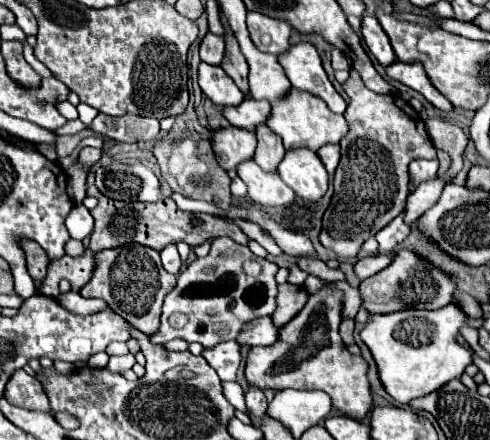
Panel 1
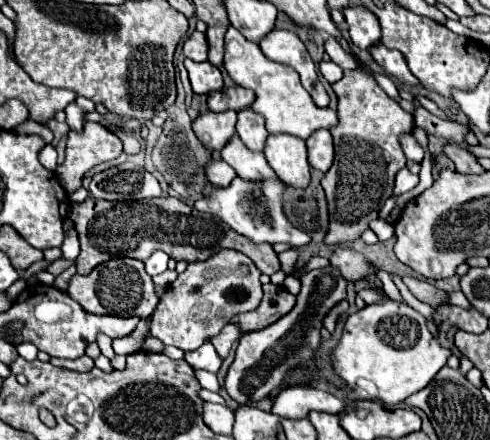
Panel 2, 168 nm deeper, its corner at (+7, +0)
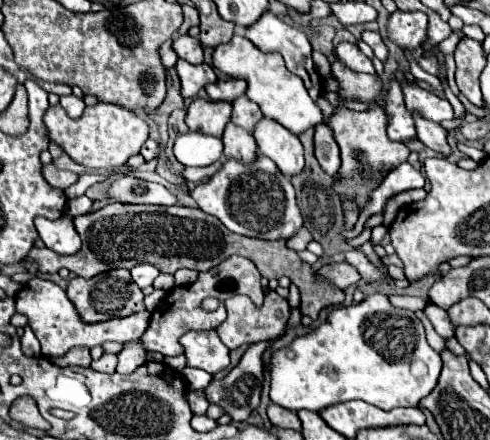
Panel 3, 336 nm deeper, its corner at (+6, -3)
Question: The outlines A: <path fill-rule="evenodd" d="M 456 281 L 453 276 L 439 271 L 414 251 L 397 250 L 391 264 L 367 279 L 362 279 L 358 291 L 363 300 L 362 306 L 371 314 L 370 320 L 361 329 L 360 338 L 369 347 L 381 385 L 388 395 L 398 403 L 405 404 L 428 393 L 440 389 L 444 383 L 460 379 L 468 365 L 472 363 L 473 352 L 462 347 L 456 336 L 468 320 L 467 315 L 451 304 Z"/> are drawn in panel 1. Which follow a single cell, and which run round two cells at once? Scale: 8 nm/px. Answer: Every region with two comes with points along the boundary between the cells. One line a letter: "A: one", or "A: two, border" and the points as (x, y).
A: two, border (450, 304), (435, 309), (412, 307), (392, 312), (371, 314)

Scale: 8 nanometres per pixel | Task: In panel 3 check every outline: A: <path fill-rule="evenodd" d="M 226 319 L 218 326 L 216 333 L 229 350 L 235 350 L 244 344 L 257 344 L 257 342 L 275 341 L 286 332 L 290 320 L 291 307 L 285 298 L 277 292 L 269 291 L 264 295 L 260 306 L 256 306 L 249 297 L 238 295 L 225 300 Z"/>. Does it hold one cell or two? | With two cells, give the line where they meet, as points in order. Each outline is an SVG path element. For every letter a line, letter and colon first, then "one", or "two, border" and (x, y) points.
A: one

